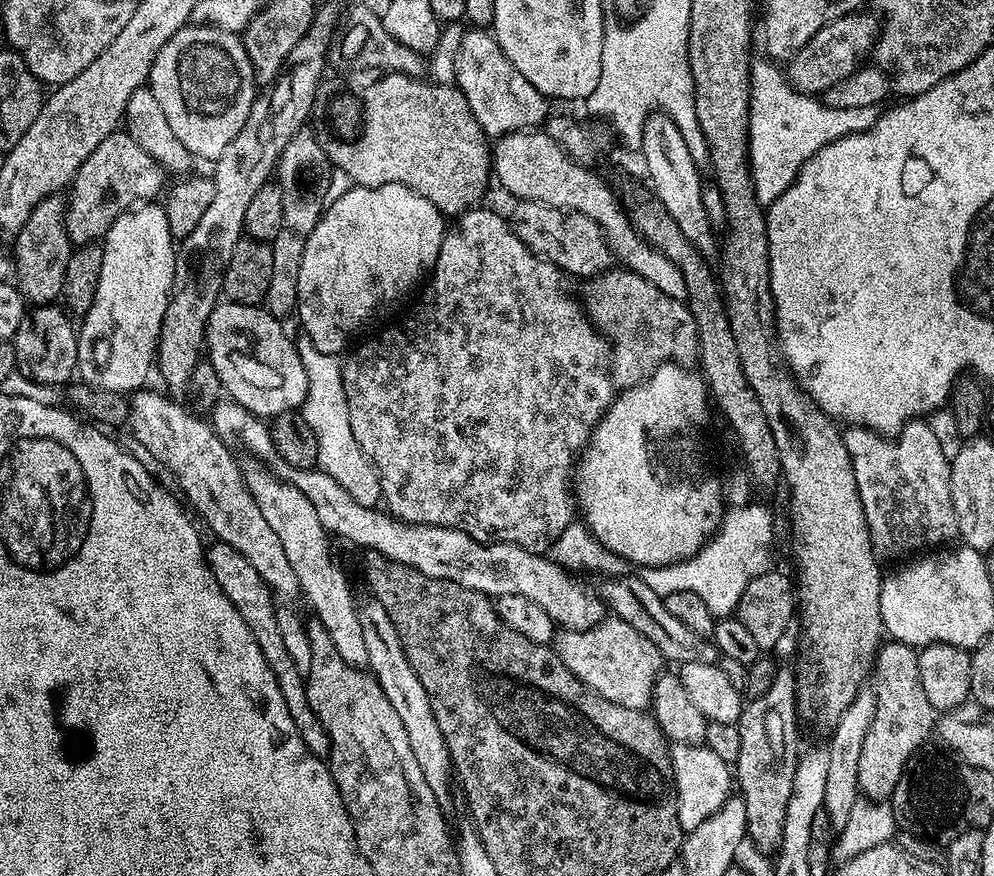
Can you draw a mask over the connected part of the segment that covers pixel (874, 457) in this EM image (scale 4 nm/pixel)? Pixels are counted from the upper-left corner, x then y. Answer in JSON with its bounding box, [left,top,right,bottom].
[843,419,958,558]

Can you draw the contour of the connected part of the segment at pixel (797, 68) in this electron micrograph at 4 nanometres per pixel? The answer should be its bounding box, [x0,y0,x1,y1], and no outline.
[786,12,881,94]

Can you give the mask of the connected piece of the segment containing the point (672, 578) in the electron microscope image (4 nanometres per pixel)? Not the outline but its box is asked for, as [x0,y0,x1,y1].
[640,504,772,618]

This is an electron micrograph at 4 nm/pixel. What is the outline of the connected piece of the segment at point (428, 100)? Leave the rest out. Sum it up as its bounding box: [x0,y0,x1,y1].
[310,72,494,218]

